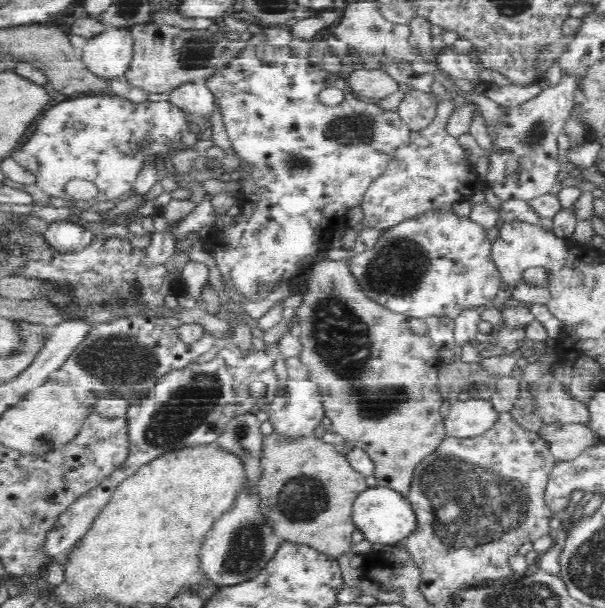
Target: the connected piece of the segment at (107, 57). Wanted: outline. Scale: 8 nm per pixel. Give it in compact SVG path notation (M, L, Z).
M109 28L105 33L88 39L87 44L81 49L81 59L89 73L107 82L110 88L111 79L119 79L130 70L134 59L134 41L129 30Z

